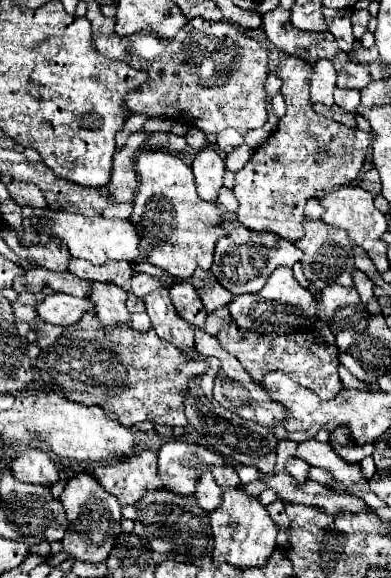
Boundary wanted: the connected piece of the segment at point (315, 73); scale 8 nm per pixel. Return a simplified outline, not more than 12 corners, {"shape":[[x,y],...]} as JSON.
{"shape":[[316,60],[310,74],[310,102],[332,106],[334,66]]}

